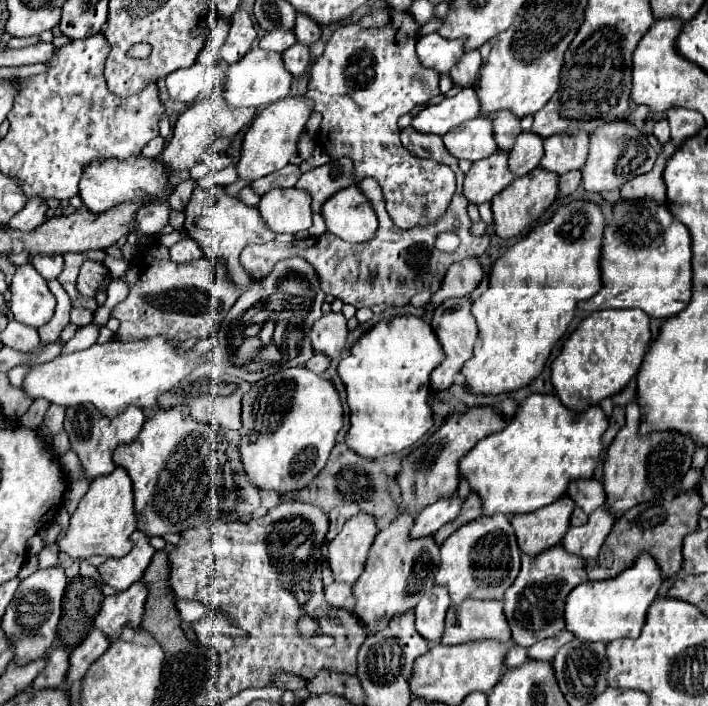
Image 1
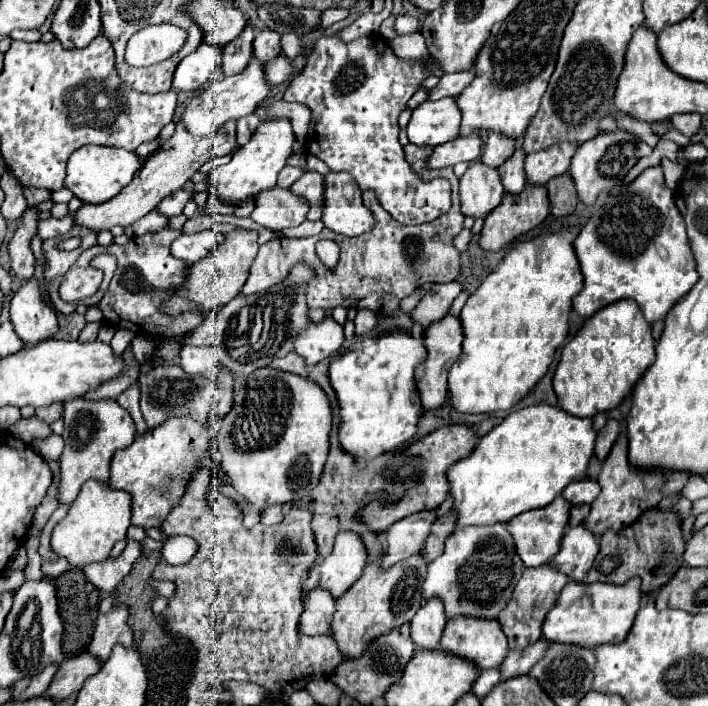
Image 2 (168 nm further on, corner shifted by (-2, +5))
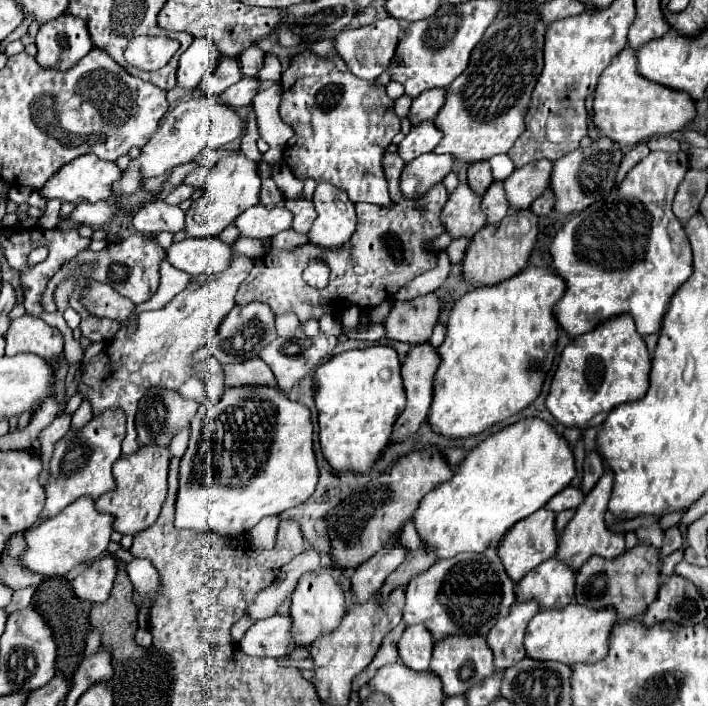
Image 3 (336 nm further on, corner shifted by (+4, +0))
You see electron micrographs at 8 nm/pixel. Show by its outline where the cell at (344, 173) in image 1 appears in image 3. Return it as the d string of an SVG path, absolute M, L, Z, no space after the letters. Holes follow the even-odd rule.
M297 198L297 200L285 200L285 208L293 212L293 230L297 232L309 232L313 222L315 222L315 208L313 202L307 198Z

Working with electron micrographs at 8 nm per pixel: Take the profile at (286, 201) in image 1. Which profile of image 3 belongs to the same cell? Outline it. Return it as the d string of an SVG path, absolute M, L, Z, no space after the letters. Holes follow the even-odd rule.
M263 204L251 206L235 220L235 226L239 228L241 236L259 238L259 240L269 240L275 234L291 228L291 224L293 224L293 214L285 206L267 208Z

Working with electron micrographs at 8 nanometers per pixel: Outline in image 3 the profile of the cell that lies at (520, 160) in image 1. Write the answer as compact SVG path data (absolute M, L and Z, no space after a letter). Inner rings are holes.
M495 180L483 196L483 210L489 224L501 222L509 212L509 202L505 196L505 188L501 180Z

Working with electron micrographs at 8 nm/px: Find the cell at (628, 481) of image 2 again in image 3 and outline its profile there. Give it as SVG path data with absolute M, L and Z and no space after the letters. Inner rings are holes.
M605 468L605 474L595 484L595 488L587 494L585 502L577 508L573 520L569 522L569 526L563 530L563 534L559 538L557 558L567 562L569 566L573 566L575 570L581 564L585 564L593 554L599 554L603 558L615 558L625 550L623 532L613 532L605 524L605 512L607 512L607 504L609 504L609 498L611 498L611 482L613 482L613 472L611 472L611 468Z

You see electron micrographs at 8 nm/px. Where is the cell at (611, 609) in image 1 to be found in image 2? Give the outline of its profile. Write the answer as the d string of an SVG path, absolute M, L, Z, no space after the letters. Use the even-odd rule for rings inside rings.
M631 579L625 585L567 583L563 593L559 593L555 609L551 609L551 613L547 613L547 621L543 621L543 639L563 645L583 645L589 649L605 643L619 643L627 637L639 607L639 579Z

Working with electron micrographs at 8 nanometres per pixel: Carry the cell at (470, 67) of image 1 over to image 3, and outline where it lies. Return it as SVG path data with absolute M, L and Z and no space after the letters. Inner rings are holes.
M431 88L431 90L421 92L413 100L413 106L409 110L411 124L419 124L423 120L433 120L437 116L437 112L441 110L441 106L445 104L445 94L447 94L447 88Z

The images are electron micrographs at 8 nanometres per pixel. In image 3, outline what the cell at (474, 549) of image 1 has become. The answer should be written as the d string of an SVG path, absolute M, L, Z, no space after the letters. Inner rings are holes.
M489 546L483 558L479 558L479 552L463 552L453 558L441 558L427 572L413 576L407 584L403 620L407 624L423 622L437 642L449 634L487 636L495 622L509 612L513 602L515 582L507 576L497 550Z

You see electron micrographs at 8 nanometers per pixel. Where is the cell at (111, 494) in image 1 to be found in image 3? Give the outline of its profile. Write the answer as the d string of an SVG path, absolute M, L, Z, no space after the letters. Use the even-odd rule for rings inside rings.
M81 496L69 504L61 514L49 518L39 528L27 532L27 552L21 556L23 566L43 576L65 576L75 566L93 562L107 550L113 532L113 516L95 510L95 500Z

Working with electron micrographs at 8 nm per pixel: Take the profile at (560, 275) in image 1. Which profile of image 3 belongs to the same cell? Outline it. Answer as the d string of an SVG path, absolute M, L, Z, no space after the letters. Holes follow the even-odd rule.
M525 266L519 274L495 284L477 286L461 296L447 320L447 338L437 348L441 364L433 386L433 404L427 422L431 428L449 438L467 438L503 422L505 418L527 408L541 392L543 380L555 358L559 324L553 316L557 300L565 294L565 280L547 266Z

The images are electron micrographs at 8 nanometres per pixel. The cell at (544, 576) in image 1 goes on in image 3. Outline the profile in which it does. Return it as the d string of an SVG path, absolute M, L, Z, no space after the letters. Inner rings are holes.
M523 600L515 602L505 618L493 626L487 634L487 644L495 654L497 668L515 666L521 658L527 656L523 646L523 636L531 618L541 610L537 600Z

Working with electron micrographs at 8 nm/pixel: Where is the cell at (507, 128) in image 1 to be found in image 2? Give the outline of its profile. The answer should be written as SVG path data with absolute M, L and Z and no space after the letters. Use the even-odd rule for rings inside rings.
M489 133L487 145L483 147L481 153L481 163L485 163L487 167L499 167L503 165L511 155L513 155L513 139L507 139L499 133Z

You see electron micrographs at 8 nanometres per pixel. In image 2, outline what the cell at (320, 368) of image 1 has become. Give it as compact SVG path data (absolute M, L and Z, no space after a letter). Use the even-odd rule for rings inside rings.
M289 353L285 357L279 357L279 359L273 359L267 367L273 367L273 369L285 369L287 373L295 373L295 375L301 375L301 377L307 377L309 375L309 367L299 359L299 355L295 353Z

